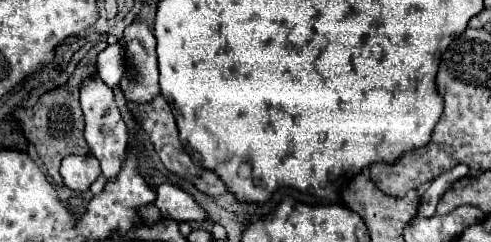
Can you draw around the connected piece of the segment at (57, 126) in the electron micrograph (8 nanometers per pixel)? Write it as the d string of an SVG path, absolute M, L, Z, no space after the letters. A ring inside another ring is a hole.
M99 43L95 45L85 57L83 61L79 63L79 67L75 69L75 73L69 77L69 81L63 85L63 87L57 87L45 95L39 97L39 103L29 109L29 111L19 111L17 117L19 117L19 123L23 127L23 135L35 145L45 169L49 171L49 175L53 177L53 181L57 185L63 185L63 181L59 179L59 163L63 157L67 155L87 155L89 153L89 145L85 143L85 137L83 137L83 127L85 127L85 121L83 121L83 113L81 113L81 105L79 105L79 83L87 77L91 77L93 73L97 73L97 65L95 65L95 59L99 55L99 51L105 49L105 43Z

